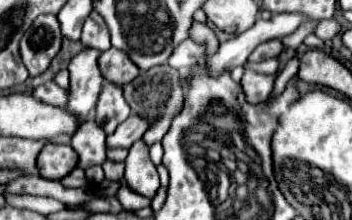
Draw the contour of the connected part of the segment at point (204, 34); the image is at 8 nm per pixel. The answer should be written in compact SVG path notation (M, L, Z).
M194 22L192 30L190 30L190 38L196 40L196 42L206 44L206 56L214 54L214 50L218 48L218 38L216 38L216 34L214 34L206 24L198 24L198 22Z

